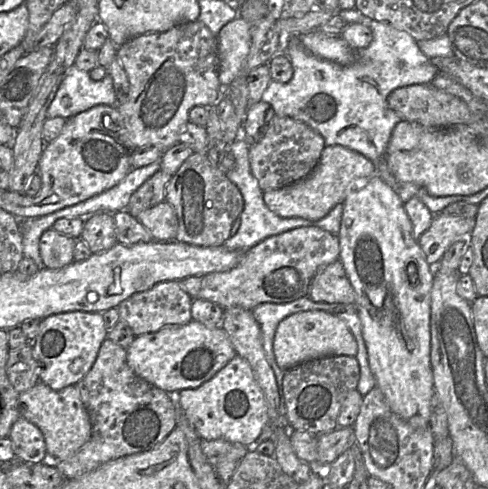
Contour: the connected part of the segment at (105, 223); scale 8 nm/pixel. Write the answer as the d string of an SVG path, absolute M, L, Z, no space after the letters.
M101 211L81 219L84 223L80 238L92 254L107 251L118 243L111 213Z

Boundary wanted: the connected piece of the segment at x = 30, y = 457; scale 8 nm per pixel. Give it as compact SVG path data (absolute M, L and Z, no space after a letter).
M20 417L12 426L10 440L16 459L27 464L47 463L49 457L41 430Z

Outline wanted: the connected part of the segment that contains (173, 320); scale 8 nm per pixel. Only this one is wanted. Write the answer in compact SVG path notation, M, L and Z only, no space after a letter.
M169 280L132 294L118 305L117 310L120 320L129 325L135 336L140 336L156 332L168 325L182 325L192 320L192 301L193 298L182 288L179 281Z

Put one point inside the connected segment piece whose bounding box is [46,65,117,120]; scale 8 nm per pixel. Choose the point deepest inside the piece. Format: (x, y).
(77, 92)

